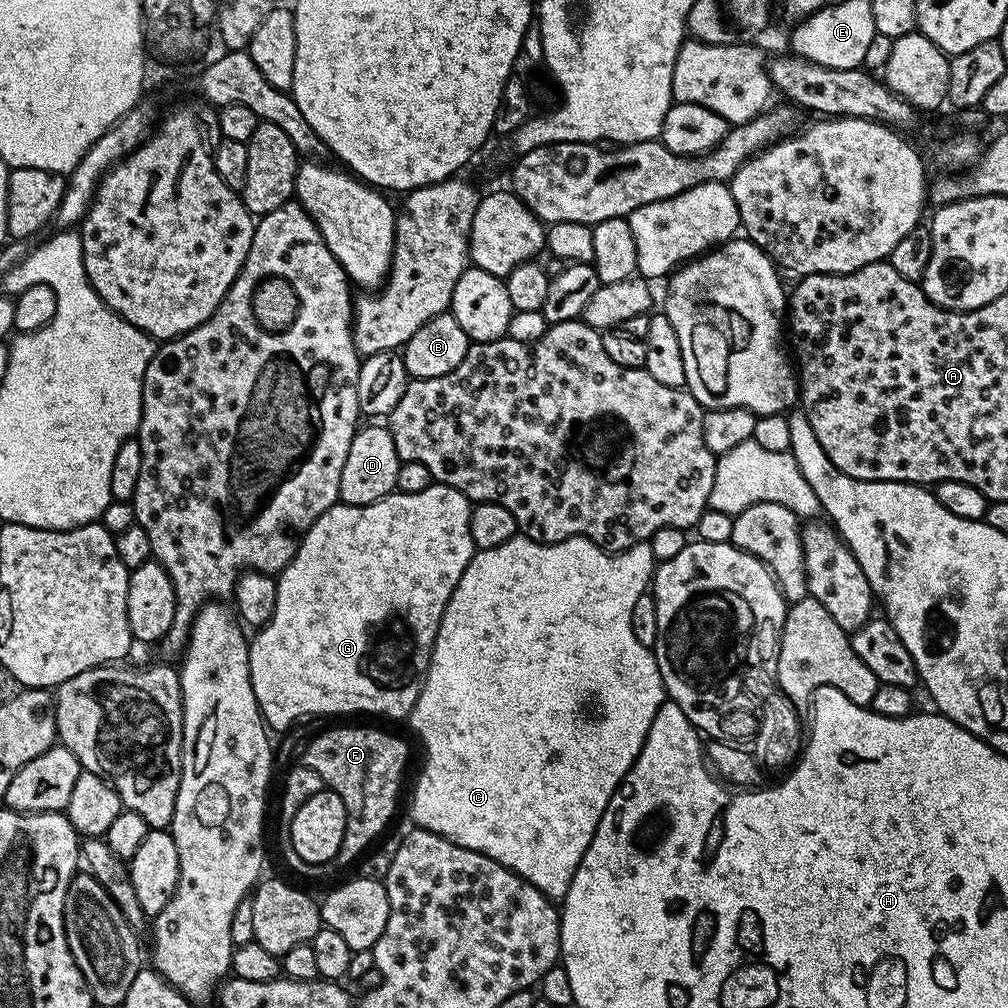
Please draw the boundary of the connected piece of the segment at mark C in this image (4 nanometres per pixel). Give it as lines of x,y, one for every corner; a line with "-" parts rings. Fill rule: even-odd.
517,534
510,542
502,542
502,546
482,548
473,555
471,562
466,566
466,570
458,582
458,586
454,590
454,594
450,594
450,602
442,614
442,622
438,626
438,634
436,635
434,650
430,658
430,666
424,676
424,685
418,694
416,705
412,707
410,713
412,728
420,735
420,740
424,743
424,752
428,755
428,761
424,764
424,773
421,774
420,781
417,782
416,789
412,792
410,815
415,827
430,830
466,850
478,850
478,854
486,854
486,858
494,858
494,862
498,862
502,866
506,866
514,874
526,878
526,882
530,882
530,886
538,886
538,890
542,890
542,894
546,894
549,900
553,902
563,901
564,896
570,890
570,882
574,878
574,874
594,838
594,830
598,830
598,822
602,818
602,814
606,810
614,790
622,782
622,778
626,778
630,766
634,766
634,762
646,742
646,734
650,730
650,722
654,722
654,714
658,714
658,710
664,705
666,699
664,683
656,665
653,649
642,646
642,642
638,642
638,638
634,638
634,626
630,626
630,610
634,610
634,602
638,602
638,598
649,591
653,571
654,561
652,559
651,543
635,544
634,547
627,548
625,552
613,554
607,552
604,548
598,547
593,540
589,540
586,536
575,536
557,544
539,544
528,539
523,534

